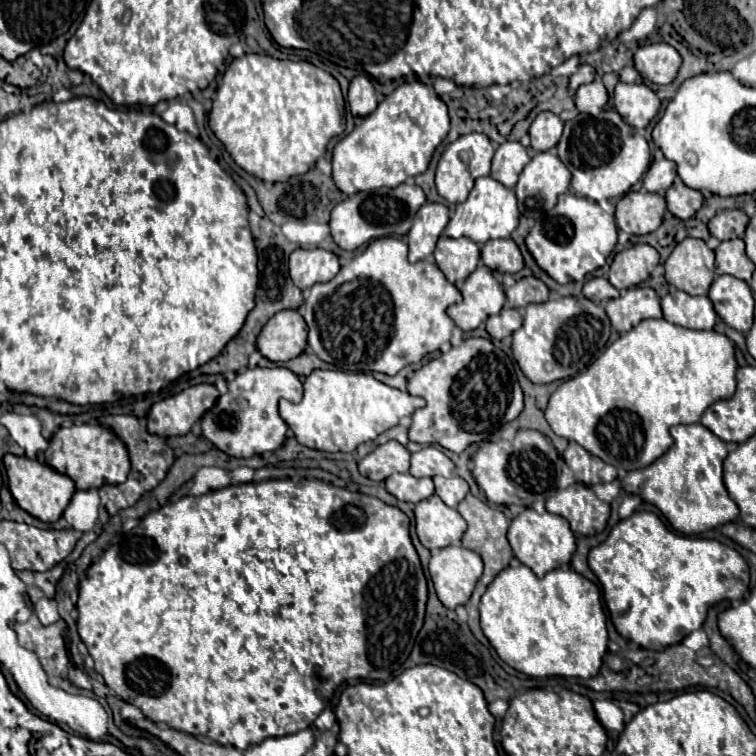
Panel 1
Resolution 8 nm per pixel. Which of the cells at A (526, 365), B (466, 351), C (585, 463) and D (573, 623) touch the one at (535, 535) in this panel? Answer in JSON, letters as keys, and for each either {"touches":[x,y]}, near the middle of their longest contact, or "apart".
{"A":"apart","B":"apart","C":"apart","D":{"touches":[544,574]}}

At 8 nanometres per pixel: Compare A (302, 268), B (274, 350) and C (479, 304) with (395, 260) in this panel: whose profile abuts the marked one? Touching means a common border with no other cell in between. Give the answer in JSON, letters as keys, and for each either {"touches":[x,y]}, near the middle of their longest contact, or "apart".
{"A":{"touches":[324,282]},"B":{"touches":[307,328]},"C":{"touches":[452,304]}}

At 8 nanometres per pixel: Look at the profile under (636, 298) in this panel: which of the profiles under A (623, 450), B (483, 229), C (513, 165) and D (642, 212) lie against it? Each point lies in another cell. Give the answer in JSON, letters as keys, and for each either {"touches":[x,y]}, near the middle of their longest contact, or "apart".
{"A":{"touches":[639,323]},"B":"apart","C":"apart","D":"apart"}

